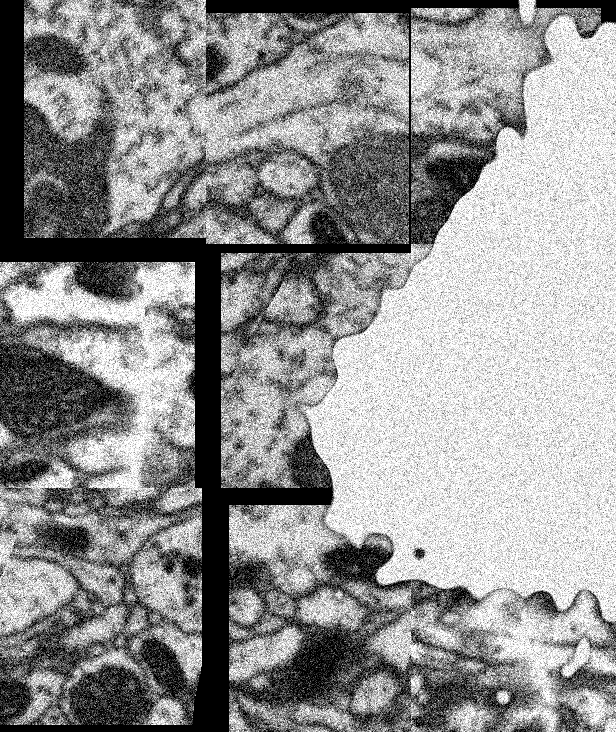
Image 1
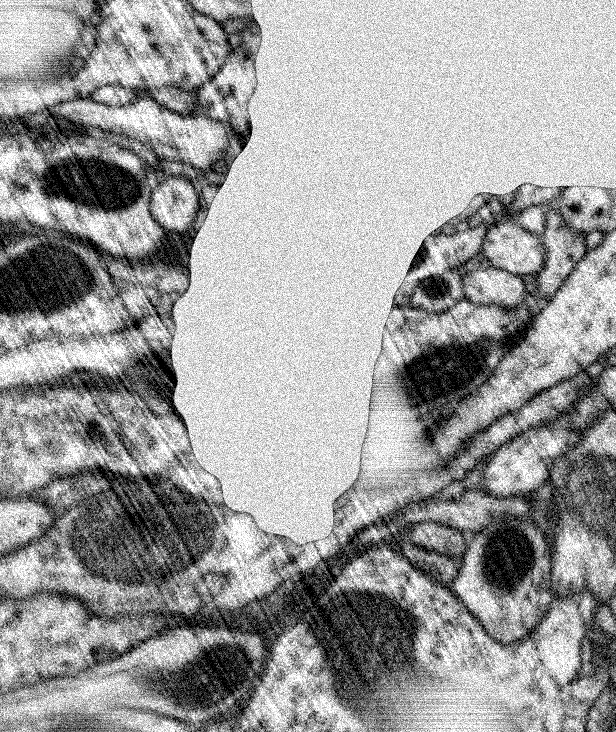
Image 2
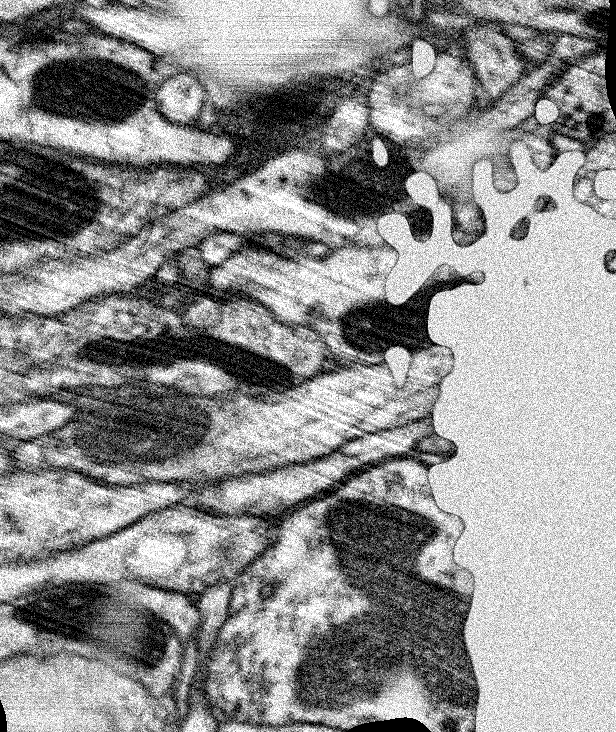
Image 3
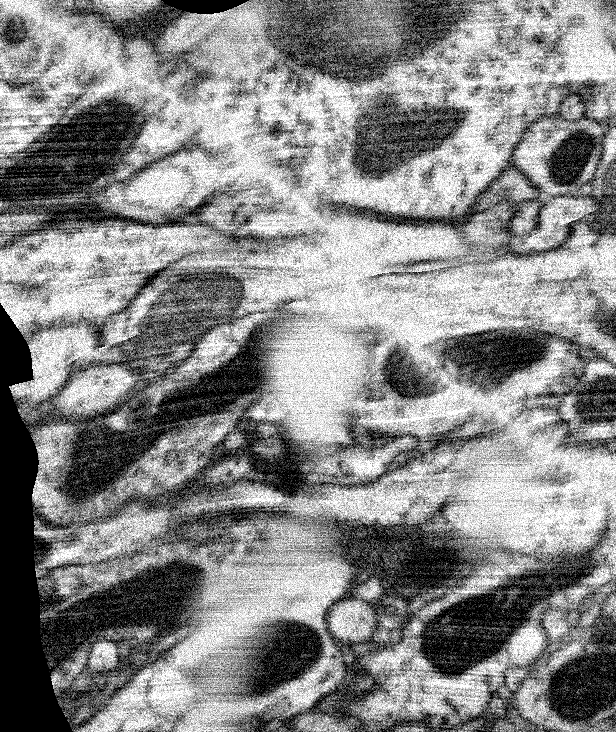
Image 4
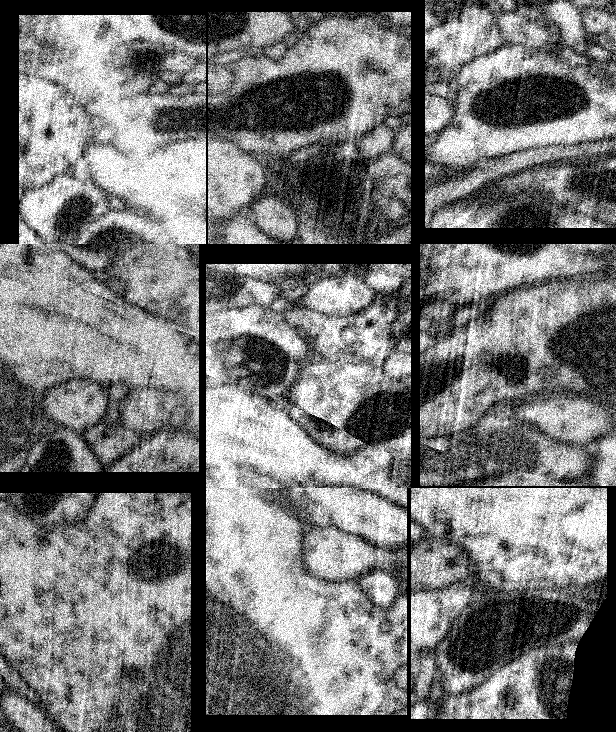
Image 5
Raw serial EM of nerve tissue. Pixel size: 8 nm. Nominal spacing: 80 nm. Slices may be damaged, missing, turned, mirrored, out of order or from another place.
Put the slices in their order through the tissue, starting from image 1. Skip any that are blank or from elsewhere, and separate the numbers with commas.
1, 5, 4, 3, 2

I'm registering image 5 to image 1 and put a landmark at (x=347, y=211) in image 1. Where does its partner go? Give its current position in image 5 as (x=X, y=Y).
(x=26, y=439)

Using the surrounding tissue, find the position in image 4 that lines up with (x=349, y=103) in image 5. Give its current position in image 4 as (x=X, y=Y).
(x=431, y=643)

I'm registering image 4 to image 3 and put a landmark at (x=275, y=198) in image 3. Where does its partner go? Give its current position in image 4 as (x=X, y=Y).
(x=394, y=497)

